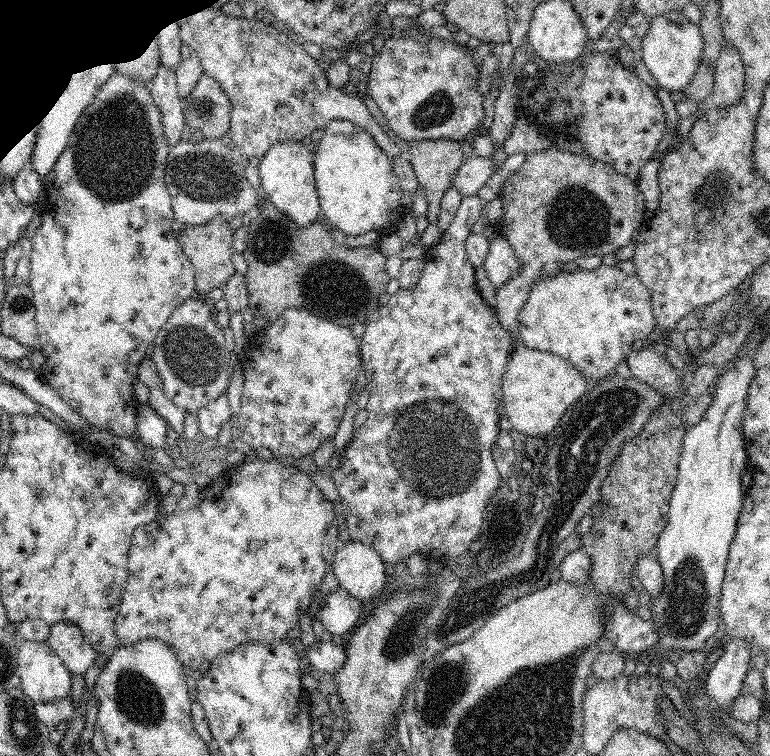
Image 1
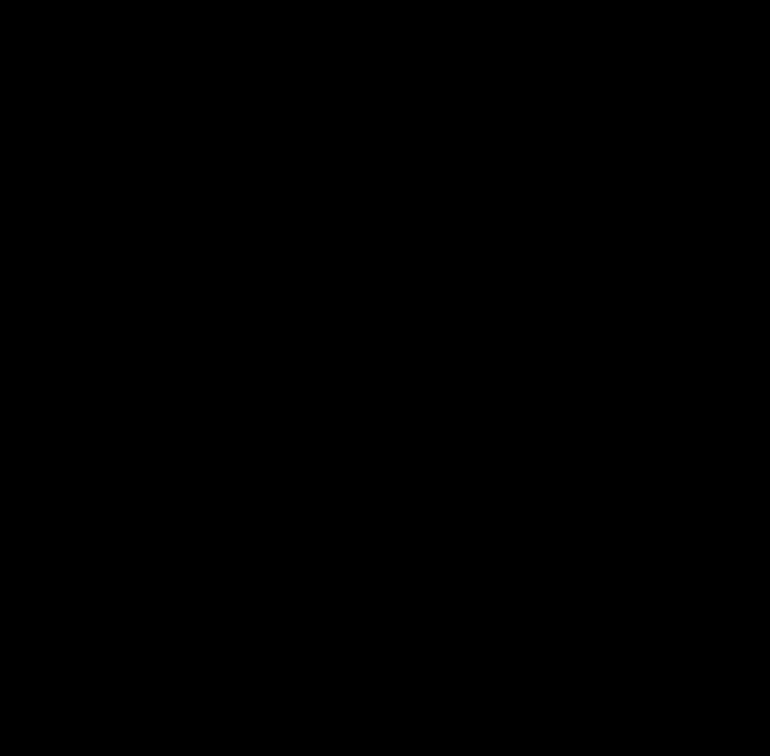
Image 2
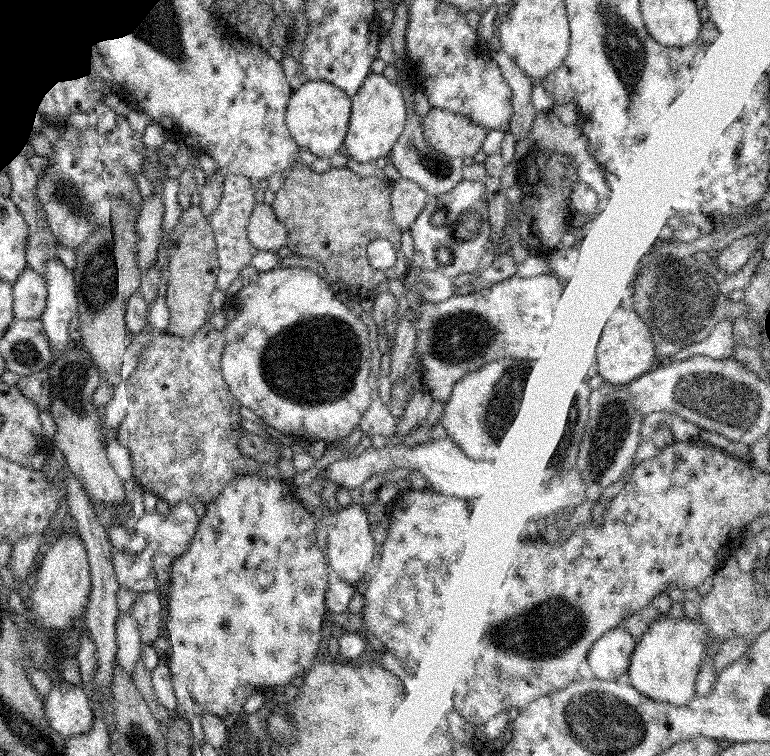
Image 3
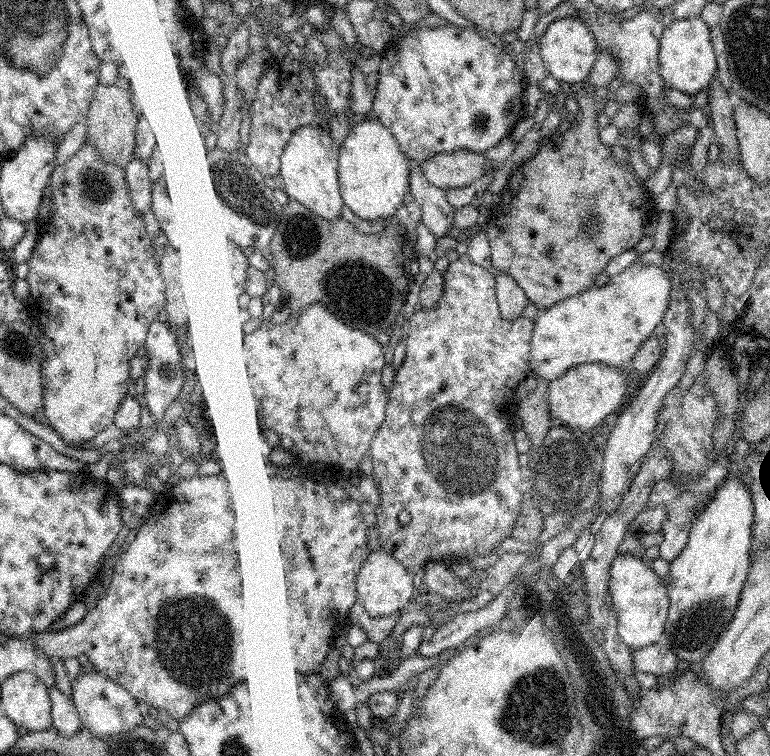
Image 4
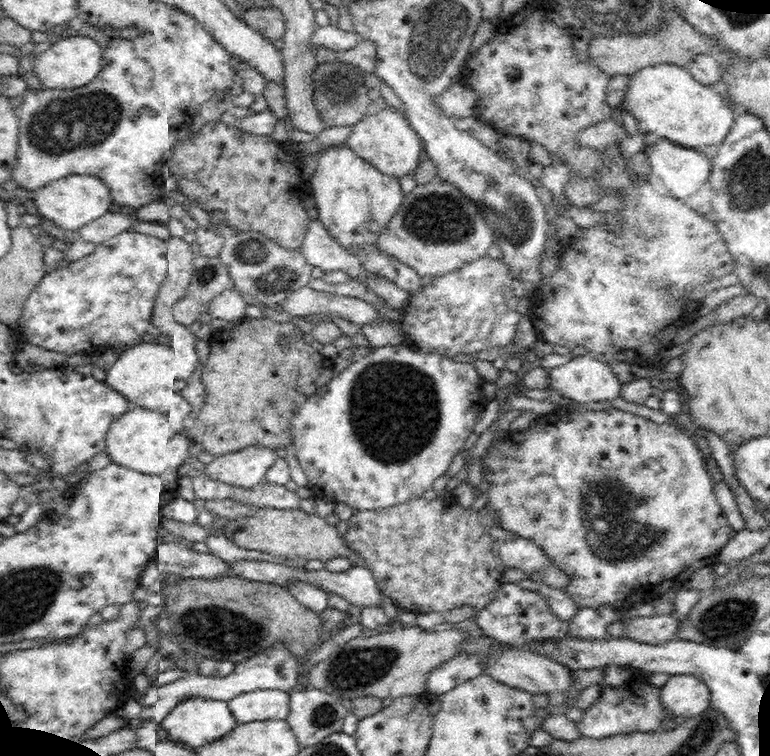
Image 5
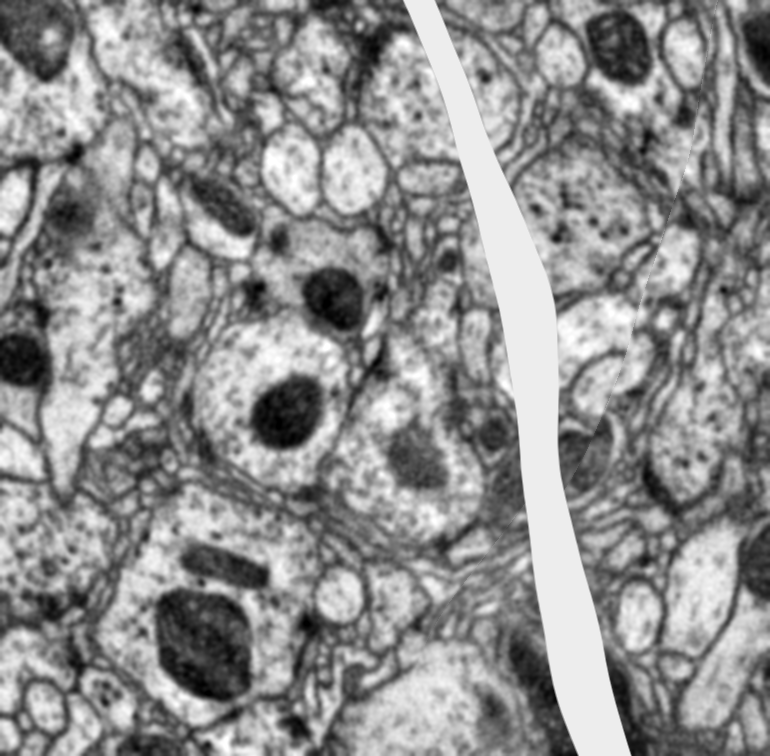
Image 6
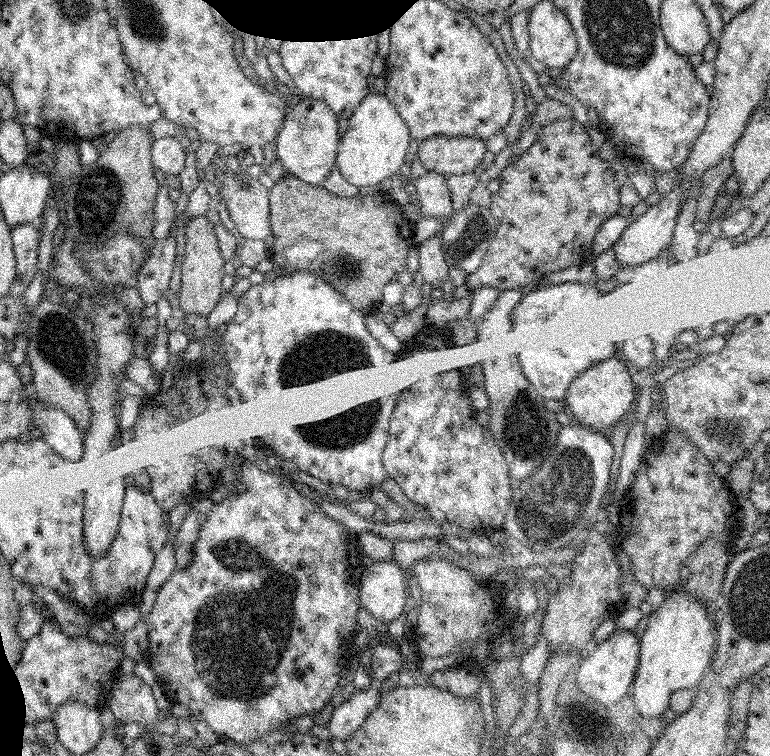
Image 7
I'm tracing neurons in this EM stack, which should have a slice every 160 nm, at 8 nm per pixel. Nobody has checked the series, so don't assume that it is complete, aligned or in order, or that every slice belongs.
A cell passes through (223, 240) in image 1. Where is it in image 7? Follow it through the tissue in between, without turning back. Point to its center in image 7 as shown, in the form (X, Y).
(202, 270)

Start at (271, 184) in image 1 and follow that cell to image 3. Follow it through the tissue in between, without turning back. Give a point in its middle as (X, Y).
(319, 116)

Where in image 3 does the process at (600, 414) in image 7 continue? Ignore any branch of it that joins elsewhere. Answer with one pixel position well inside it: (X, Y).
(625, 352)

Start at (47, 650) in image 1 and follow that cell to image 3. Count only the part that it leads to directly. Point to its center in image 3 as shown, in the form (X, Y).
(67, 710)

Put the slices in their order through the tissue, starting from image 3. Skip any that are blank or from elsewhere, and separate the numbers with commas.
3, 5, 7, 6, 4, 1

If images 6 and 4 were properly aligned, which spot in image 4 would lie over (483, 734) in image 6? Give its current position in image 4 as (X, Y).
(532, 722)

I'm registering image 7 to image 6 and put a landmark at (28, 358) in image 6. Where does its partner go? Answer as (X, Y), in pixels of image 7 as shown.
(57, 329)

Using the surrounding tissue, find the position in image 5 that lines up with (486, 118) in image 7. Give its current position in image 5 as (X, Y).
(145, 273)

